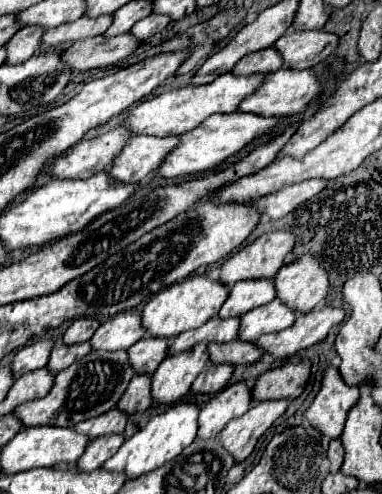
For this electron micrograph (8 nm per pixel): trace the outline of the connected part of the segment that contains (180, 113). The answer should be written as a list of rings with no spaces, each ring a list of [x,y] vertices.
[[[227,72],[227,74],[219,76],[219,78],[215,78],[215,82],[207,84],[207,86],[185,86],[185,88],[179,88],[179,90],[163,92],[161,96],[157,96],[153,100],[145,100],[139,106],[135,106],[125,116],[121,126],[125,126],[131,136],[139,136],[139,134],[159,136],[159,138],[179,136],[179,134],[187,132],[187,130],[193,130],[195,126],[199,126],[199,122],[203,122],[211,114],[235,112],[239,102],[247,94],[251,94],[251,90],[255,90],[255,86],[259,86],[259,82],[263,82],[263,78],[265,78],[265,74],[237,78],[231,72]]]

